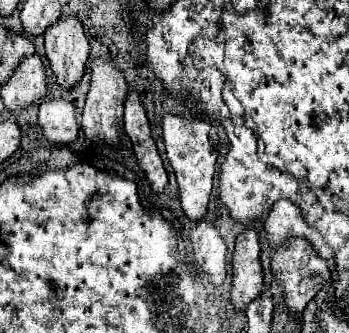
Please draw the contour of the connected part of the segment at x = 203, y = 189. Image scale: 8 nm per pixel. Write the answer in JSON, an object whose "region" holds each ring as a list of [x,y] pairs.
{"region":[[[165,116],[163,138],[167,146],[167,158],[177,176],[181,208],[189,220],[201,220],[207,214],[207,204],[213,188],[213,176],[217,164],[217,130],[213,124],[203,122],[201,118],[195,116],[191,118]]]}

